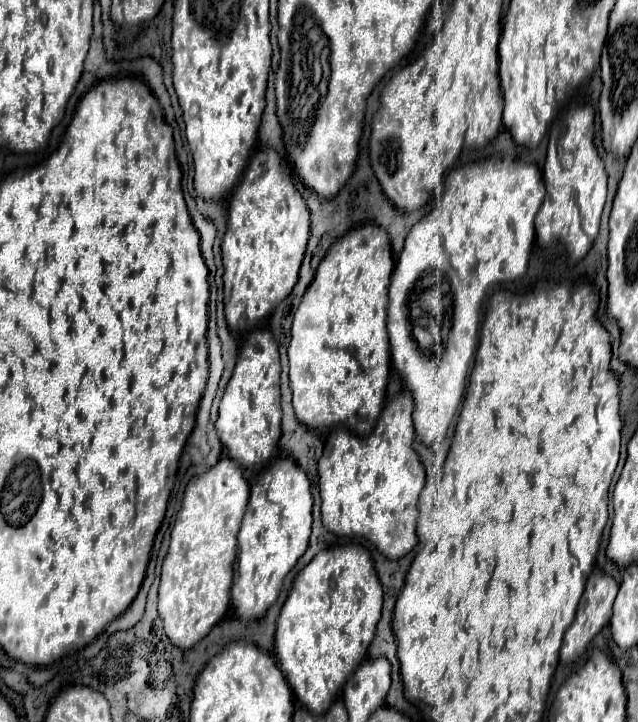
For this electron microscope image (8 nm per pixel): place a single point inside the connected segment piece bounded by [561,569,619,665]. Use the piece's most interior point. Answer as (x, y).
(594, 611)

